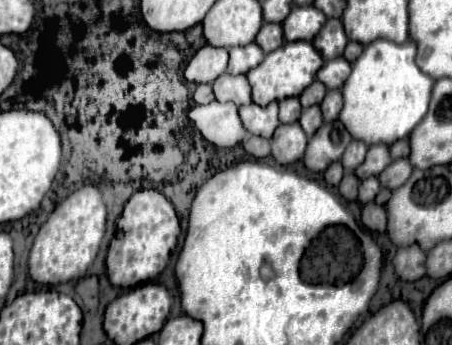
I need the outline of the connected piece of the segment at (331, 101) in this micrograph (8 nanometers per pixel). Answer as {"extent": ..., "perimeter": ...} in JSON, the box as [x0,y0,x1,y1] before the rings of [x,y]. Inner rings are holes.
{"extent":[321,90,343,122],"perimeter":[[[329,90],[327,96],[325,96],[325,100],[321,102],[323,120],[325,120],[325,122],[337,120],[341,108],[343,108],[343,96],[341,96],[341,90]]]}

